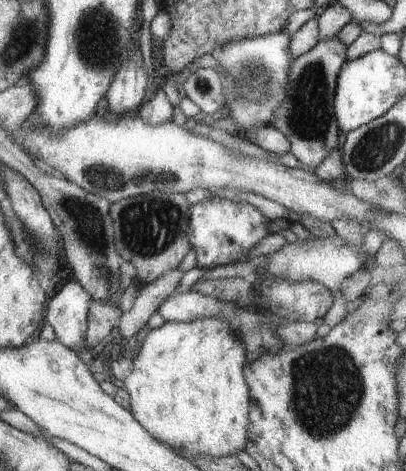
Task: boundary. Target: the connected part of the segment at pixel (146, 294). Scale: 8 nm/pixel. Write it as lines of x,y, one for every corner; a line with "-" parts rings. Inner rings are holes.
180,268
166,272
162,278
158,278
156,282
152,282
150,286
144,286
140,290
140,296
136,298
134,306
130,308
130,312
124,312
118,328
120,334
126,340
130,340
132,336
136,336
140,330
148,330
146,324
148,320
154,316
154,312
160,310
160,306
172,296
172,292
180,286
180,280
184,278
186,272
182,272

